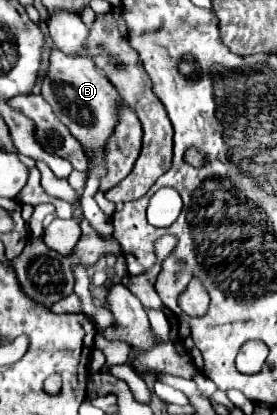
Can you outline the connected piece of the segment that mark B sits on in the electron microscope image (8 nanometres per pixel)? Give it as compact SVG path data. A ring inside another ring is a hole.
M52 50L48 80L42 82L42 96L46 98L46 102L50 106L54 106L54 114L80 140L80 144L84 146L84 154L90 160L88 182L86 182L86 188L84 188L84 192L80 196L84 218L90 220L90 224L94 226L94 230L102 238L114 240L112 238L112 232L114 232L112 230L112 222L98 208L98 204L94 200L94 194L100 190L100 180L106 174L106 164L104 164L106 142L108 142L110 134L114 132L114 126L118 122L118 112L120 112L122 106L126 106L126 102L122 100L122 96L118 94L114 84L102 72L98 72L98 68L94 66L92 58L86 58L86 56L66 56L60 50Z

